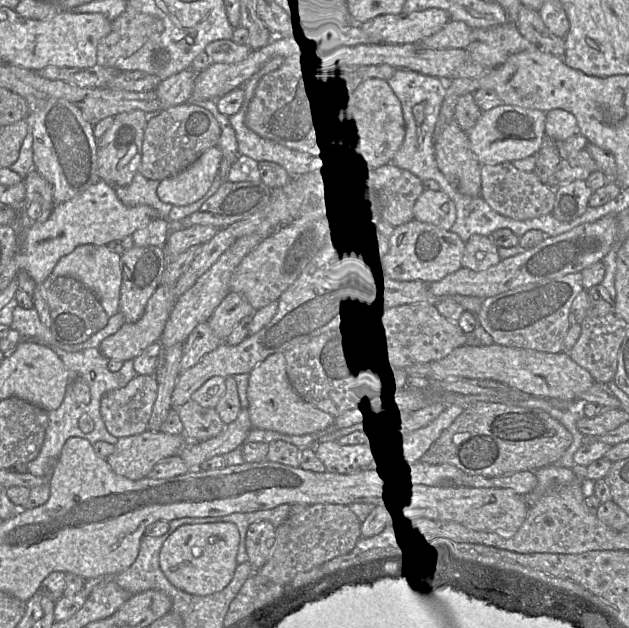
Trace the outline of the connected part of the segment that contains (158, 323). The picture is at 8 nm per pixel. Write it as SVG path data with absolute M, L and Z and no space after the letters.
M174 284L159 286L148 300L143 316L137 322L125 322L115 334L101 342L99 351L109 360L124 362L133 360L148 346L160 343L166 322L177 299Z

